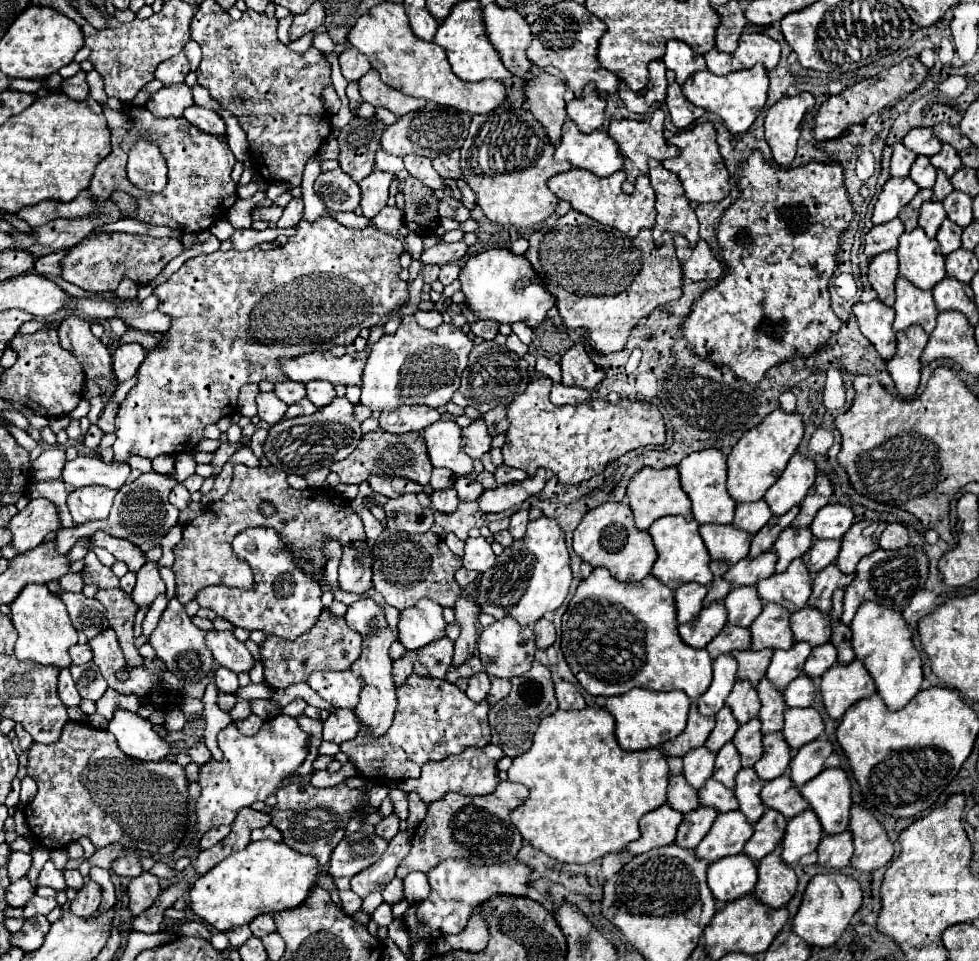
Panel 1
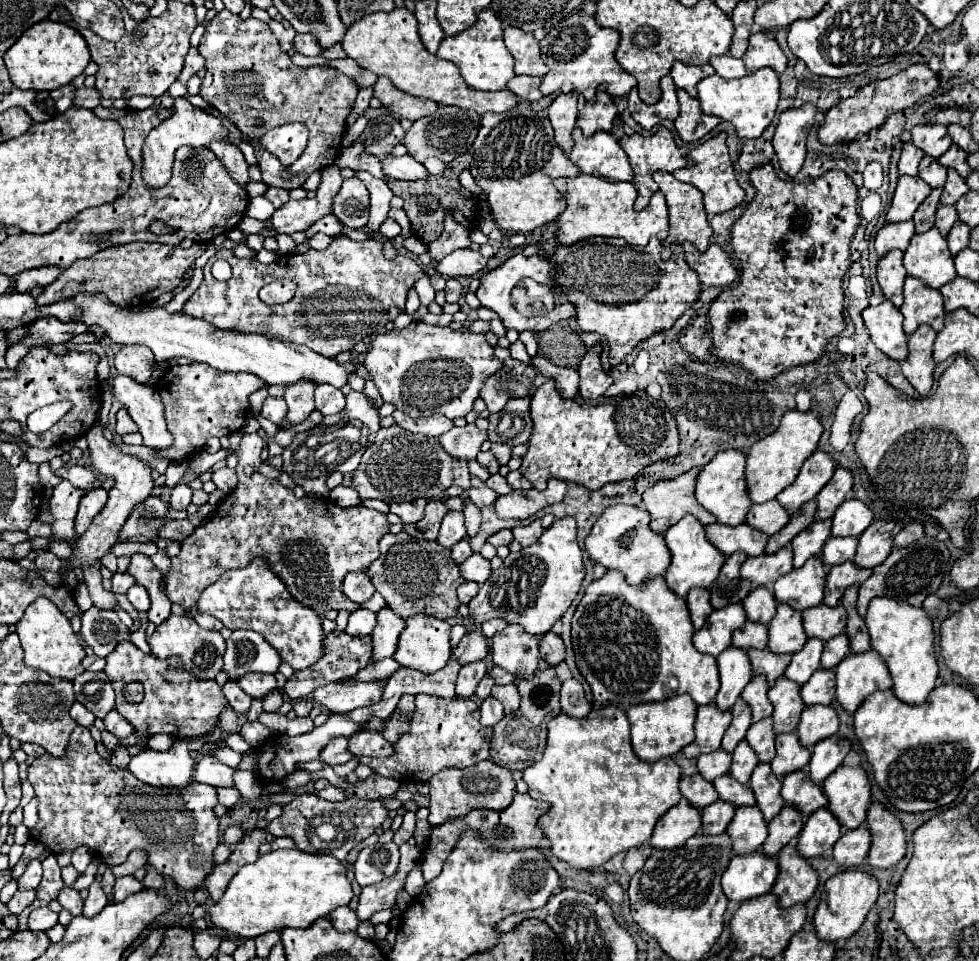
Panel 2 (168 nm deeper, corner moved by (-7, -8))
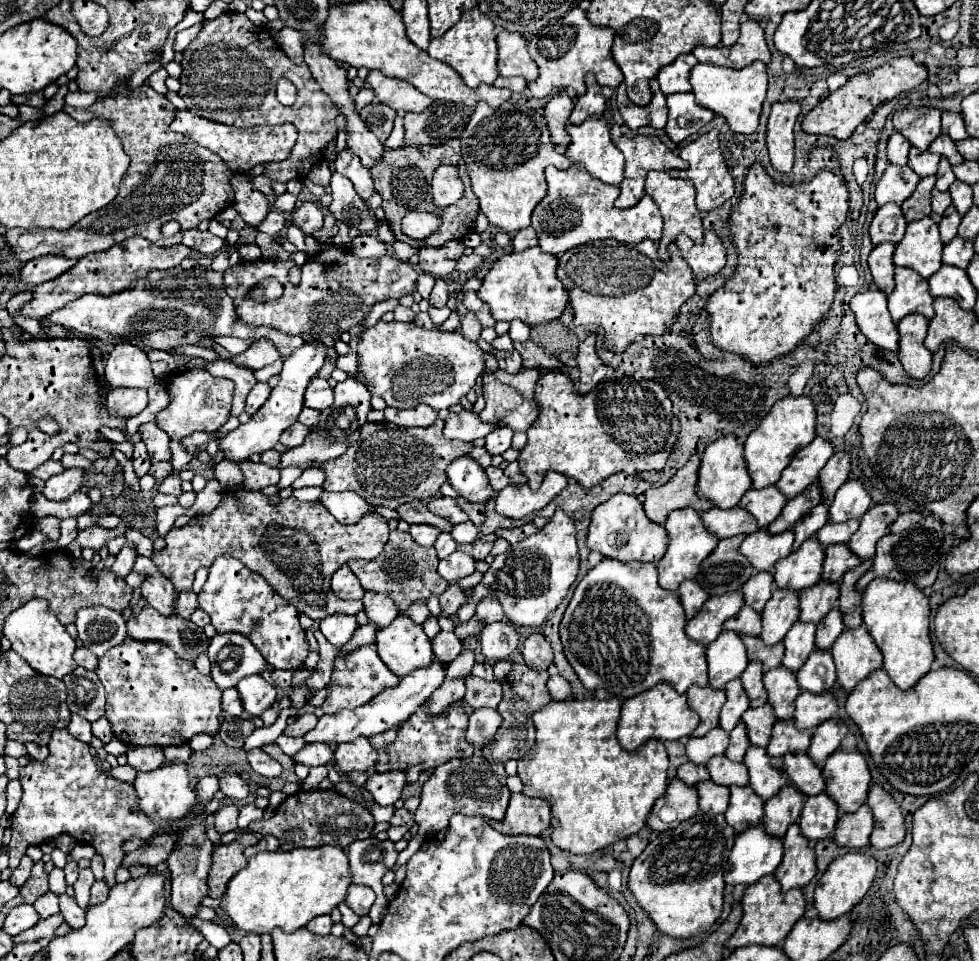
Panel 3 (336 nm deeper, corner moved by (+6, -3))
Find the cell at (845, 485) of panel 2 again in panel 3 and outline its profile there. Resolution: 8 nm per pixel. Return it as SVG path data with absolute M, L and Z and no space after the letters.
M838 451L830 457L826 467L820 471L820 489L822 489L822 501L830 503L834 499L834 493L838 487L846 481L850 473L850 455L846 451Z

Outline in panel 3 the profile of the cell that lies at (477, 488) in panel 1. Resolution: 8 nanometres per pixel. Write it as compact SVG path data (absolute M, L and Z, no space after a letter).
M468 457L454 459L454 463L448 465L446 475L450 485L472 503L486 503L492 497L492 487L484 469Z

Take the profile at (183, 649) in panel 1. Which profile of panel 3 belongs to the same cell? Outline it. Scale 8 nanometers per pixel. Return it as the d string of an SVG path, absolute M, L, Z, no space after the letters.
M144 607L136 617L128 619L128 637L138 641L168 643L180 659L194 663L198 655L206 653L208 637L204 629L180 615L160 615L152 607Z

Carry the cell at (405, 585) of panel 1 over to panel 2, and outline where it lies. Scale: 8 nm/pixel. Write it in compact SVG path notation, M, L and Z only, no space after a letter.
M407 532L387 534L381 540L381 556L369 566L367 576L387 606L403 618L419 612L435 618L453 618L457 614L457 588L463 580L459 566L451 558L451 550L441 548L437 542L415 540Z

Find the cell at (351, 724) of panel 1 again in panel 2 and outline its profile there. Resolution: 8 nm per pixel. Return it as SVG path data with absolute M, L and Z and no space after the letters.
M341 738L331 740L331 742L321 750L319 760L325 762L325 764L329 764L329 766L337 766L337 764L349 762L349 760L353 758L353 754L347 750L347 742L349 742L349 740L341 740Z

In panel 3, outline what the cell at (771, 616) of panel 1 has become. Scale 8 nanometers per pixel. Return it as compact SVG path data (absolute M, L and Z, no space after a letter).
M776 589L762 611L760 639L766 645L780 643L794 621L798 621L798 595L794 591Z

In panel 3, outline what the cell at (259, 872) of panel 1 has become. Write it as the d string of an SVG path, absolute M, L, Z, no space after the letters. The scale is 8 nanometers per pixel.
M324 845L314 849L260 851L230 879L228 889L220 899L220 909L246 933L264 935L272 933L274 927L292 933L308 925L314 917L338 907L338 903L346 899L350 883L348 855L340 847Z

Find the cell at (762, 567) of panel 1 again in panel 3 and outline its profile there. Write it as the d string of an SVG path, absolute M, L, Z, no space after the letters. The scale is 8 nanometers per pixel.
M760 529L742 541L740 553L752 563L756 571L772 571L778 559L788 557L788 553L792 551L792 543L792 531L768 535L766 529Z

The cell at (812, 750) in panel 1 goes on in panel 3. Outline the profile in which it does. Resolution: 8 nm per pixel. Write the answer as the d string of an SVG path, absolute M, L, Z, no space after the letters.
M828 719L824 723L820 723L820 727L814 729L814 735L812 735L812 743L808 747L808 757L822 765L824 759L828 755L832 755L838 747L840 747L840 741L844 739L844 735L848 733L848 727L842 723L842 721L834 721L834 719Z

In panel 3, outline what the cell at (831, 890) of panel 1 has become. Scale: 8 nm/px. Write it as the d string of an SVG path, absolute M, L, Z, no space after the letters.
M850 851L830 863L826 873L820 877L816 891L814 891L814 907L818 911L818 917L824 921L838 919L846 913L852 913L854 907L862 901L862 897L868 893L872 881L876 875L876 861L868 853Z

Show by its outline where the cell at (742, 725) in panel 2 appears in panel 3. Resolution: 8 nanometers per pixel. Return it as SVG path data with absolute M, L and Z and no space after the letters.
M732 679L732 683L726 685L726 703L720 711L720 727L726 733L730 733L748 707L750 707L750 701L742 689L740 679Z

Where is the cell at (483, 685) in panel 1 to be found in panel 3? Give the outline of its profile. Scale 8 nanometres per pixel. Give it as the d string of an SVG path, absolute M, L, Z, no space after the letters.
M496 709L472 711L470 713L470 721L468 721L466 737L468 737L468 741L476 749L480 749L484 743L488 743L488 741L494 739L498 727L500 727L500 715L498 715Z

